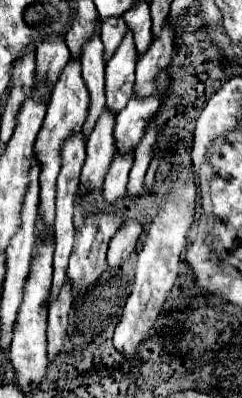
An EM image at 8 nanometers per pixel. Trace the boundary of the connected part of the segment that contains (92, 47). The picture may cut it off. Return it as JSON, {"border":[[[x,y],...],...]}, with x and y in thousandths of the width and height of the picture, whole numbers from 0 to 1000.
{"border":[[[417,58],[401,63],[376,103],[343,113],[335,138],[335,193],[351,198],[351,219],[368,219],[368,299],[351,299],[351,349],[368,329],[384,329],[384,309],[401,309],[401,289],[417,289],[417,269],[434,269],[434,153],[426,153],[426,108],[409,93]]]}

